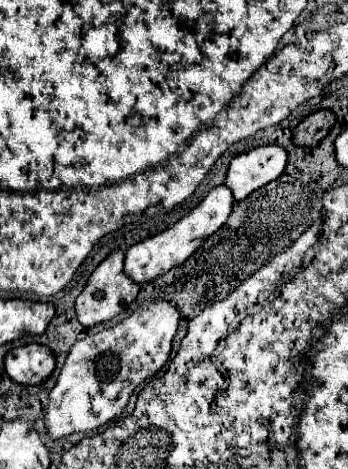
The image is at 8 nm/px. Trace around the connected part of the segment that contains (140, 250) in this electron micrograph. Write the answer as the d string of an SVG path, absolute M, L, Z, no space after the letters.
M220 185L220 187L214 187L198 207L194 207L184 219L180 219L178 223L174 223L172 227L164 229L162 233L156 233L154 237L148 237L144 241L138 241L136 245L132 245L128 251L126 251L126 259L124 259L124 271L126 275L138 283L138 285L144 285L144 283L150 283L154 281L156 277L164 275L166 271L170 271L172 267L178 267L180 263L184 263L218 227L222 227L232 211L232 205L234 205L234 197L230 193L228 187Z

